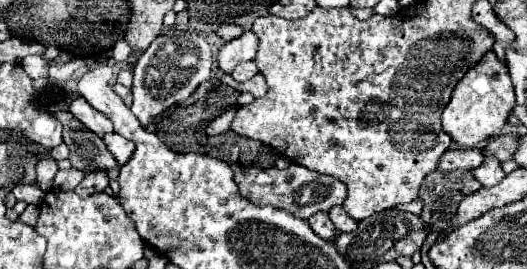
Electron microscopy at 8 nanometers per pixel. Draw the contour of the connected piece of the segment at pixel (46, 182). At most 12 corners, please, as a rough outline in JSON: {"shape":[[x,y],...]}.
{"shape":[[40,159],[36,185],[44,193],[54,187],[58,165],[54,159]]}

